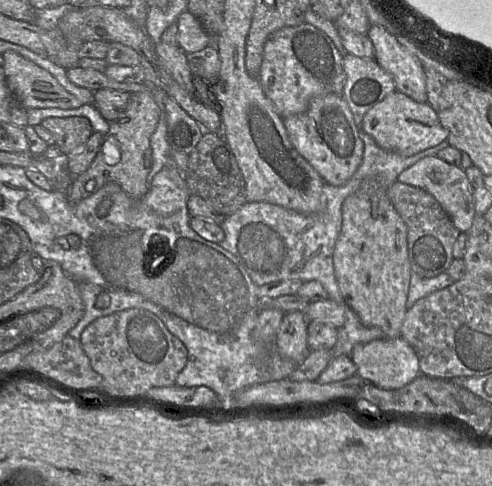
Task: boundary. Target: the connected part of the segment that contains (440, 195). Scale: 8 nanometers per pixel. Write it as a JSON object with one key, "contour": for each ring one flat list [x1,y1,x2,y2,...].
{"contour":[[427,156,401,172,397,181,421,188,431,194,461,232,467,233,470,231,476,216,475,202,465,170,449,164,438,156]]}

